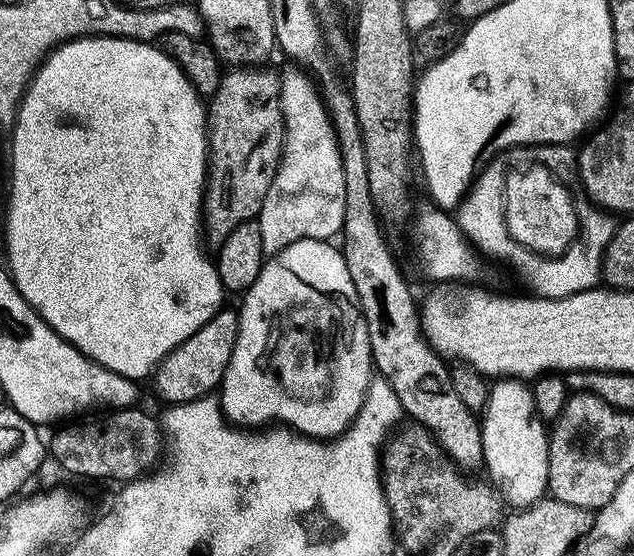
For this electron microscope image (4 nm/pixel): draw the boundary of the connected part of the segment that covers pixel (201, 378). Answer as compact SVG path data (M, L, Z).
M223 306L215 313L215 317L201 330L197 330L183 344L178 344L154 370L155 392L164 400L164 405L184 404L199 400L203 396L211 396L222 385L223 375L229 366L229 358L233 358L233 346L237 346L237 330L239 314L234 307Z

